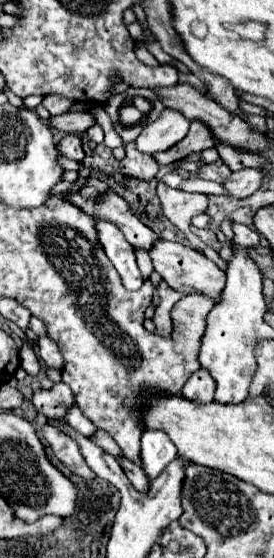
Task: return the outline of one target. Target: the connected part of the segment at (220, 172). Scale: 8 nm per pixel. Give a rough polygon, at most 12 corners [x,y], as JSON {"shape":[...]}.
{"shape":[[222,159],[202,165],[200,179],[224,183],[232,171]]}

